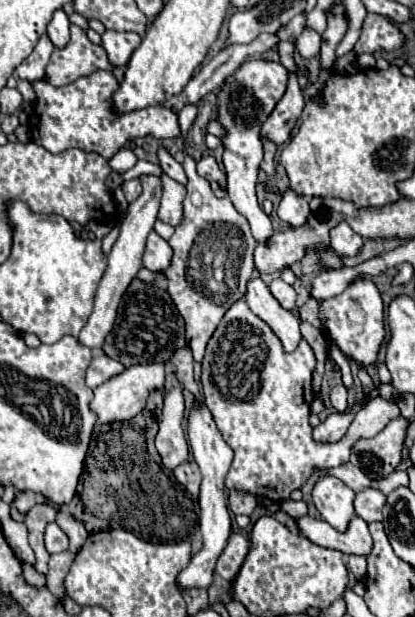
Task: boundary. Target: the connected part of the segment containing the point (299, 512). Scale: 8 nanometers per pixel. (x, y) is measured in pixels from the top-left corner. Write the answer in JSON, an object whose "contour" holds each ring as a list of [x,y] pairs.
{"contour":[[[285,500],[285,502],[281,504],[281,510],[287,512],[293,520],[299,520],[301,516],[307,514],[307,506],[305,506],[303,500],[299,500],[299,502],[295,502],[295,500]]]}

